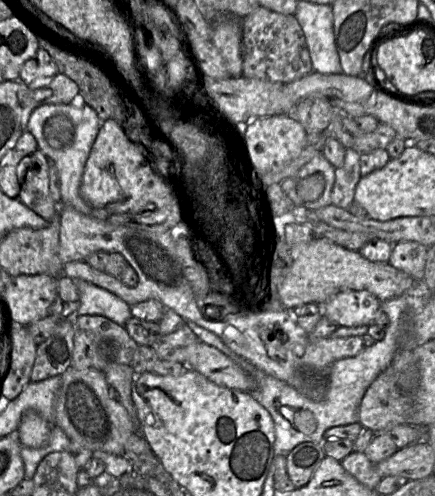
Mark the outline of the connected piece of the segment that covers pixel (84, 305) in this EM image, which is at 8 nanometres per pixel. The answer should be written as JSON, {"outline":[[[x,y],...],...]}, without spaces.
{"outline":[[[74,280],[80,295],[76,315],[100,315],[124,326],[132,317],[130,306],[117,295],[84,280]]]}

